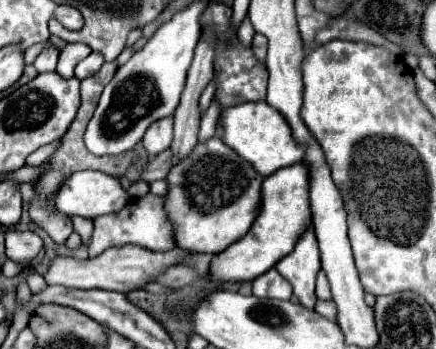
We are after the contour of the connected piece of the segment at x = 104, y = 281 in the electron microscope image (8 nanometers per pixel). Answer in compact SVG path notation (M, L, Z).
M119 247L119 249L107 249L105 253L97 255L95 259L79 259L69 255L59 255L51 261L45 283L47 285L61 285L69 289L105 289L105 291L121 291L127 293L131 289L143 287L145 283L153 281L155 275L163 273L167 267L179 263L183 257L187 257L187 251L179 251L177 247L165 253L153 253L141 247Z

